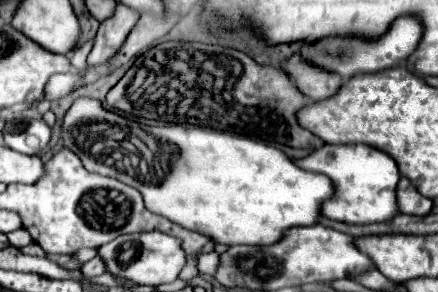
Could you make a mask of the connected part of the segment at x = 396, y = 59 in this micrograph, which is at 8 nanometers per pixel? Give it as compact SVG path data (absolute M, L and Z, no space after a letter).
M402 16L390 26L390 30L382 38L378 38L374 42L368 42L362 38L332 38L332 40L322 40L322 42L310 44L308 48L300 50L300 56L324 70L338 72L344 80L348 80L360 72L364 72L364 74L378 72L378 70L402 64L404 58L408 58L412 54L412 50L416 48L416 42L420 42L420 36L422 36L422 24L414 16Z

